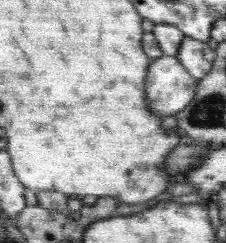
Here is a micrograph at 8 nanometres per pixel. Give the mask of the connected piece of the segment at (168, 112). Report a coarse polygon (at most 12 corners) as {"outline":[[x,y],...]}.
{"outline":[[176,57],[152,61],[152,108],[162,118],[186,109],[199,81]]}

